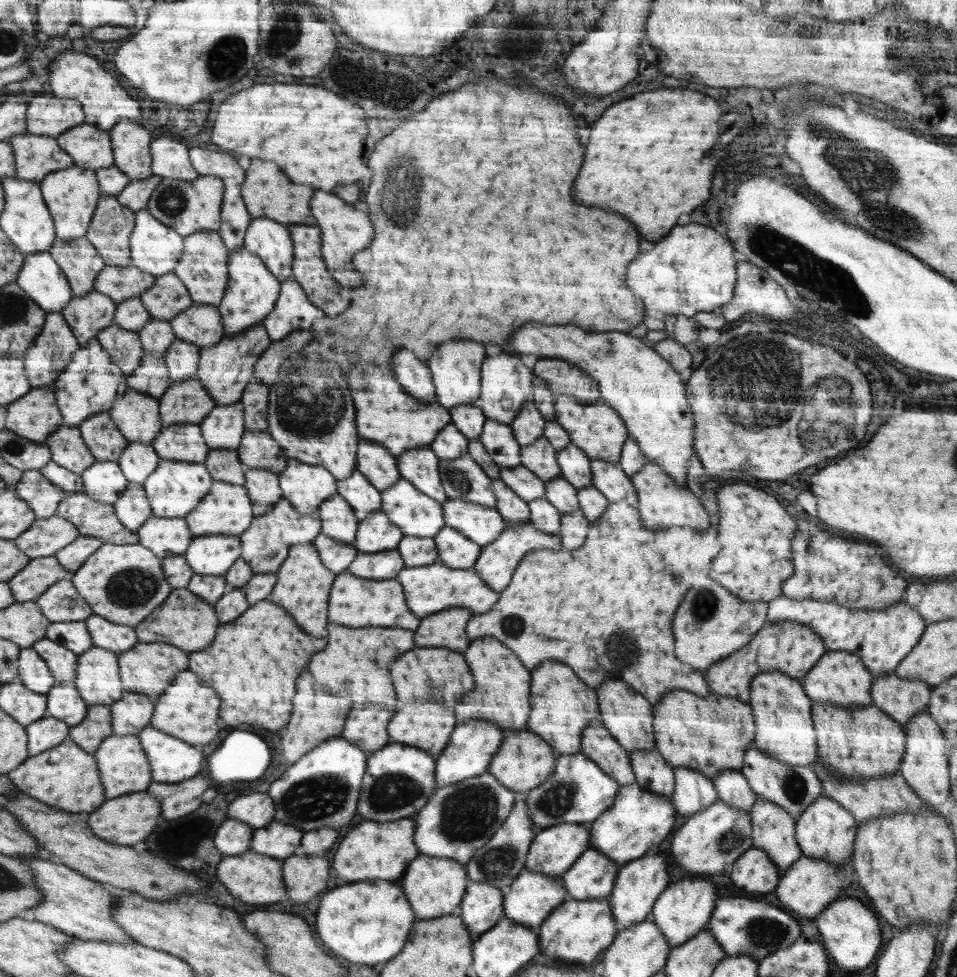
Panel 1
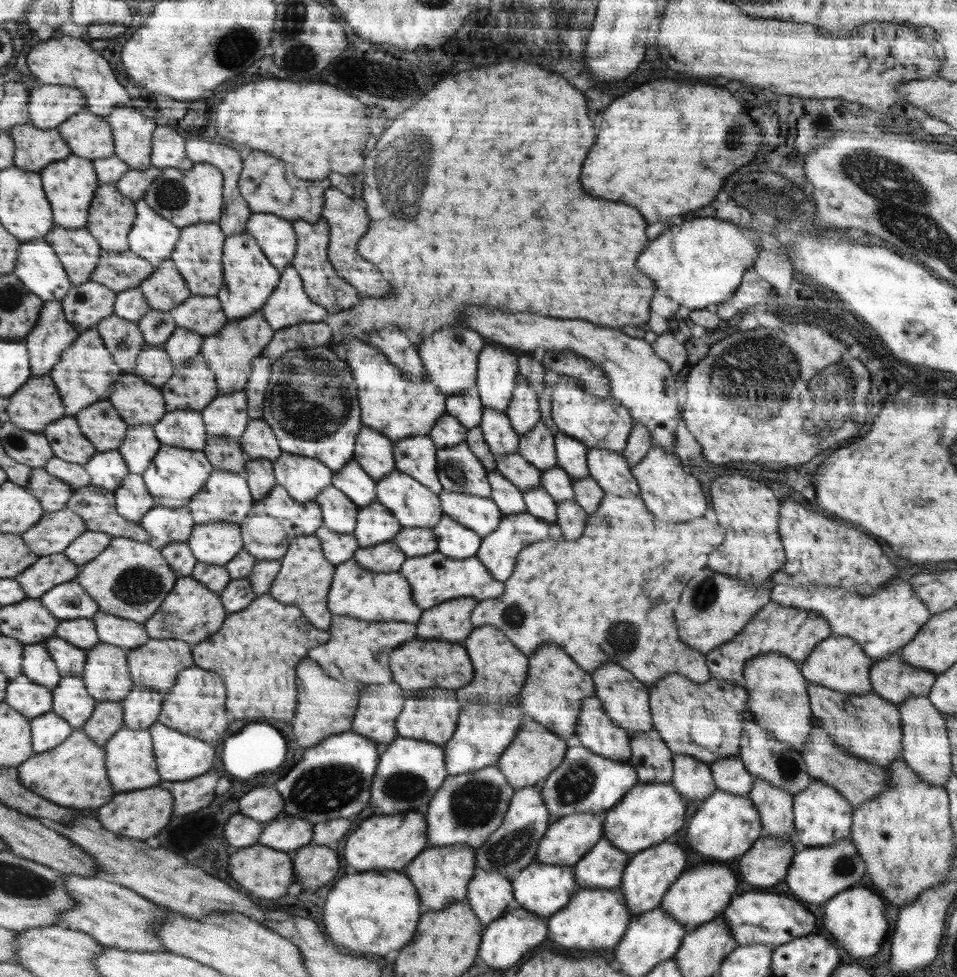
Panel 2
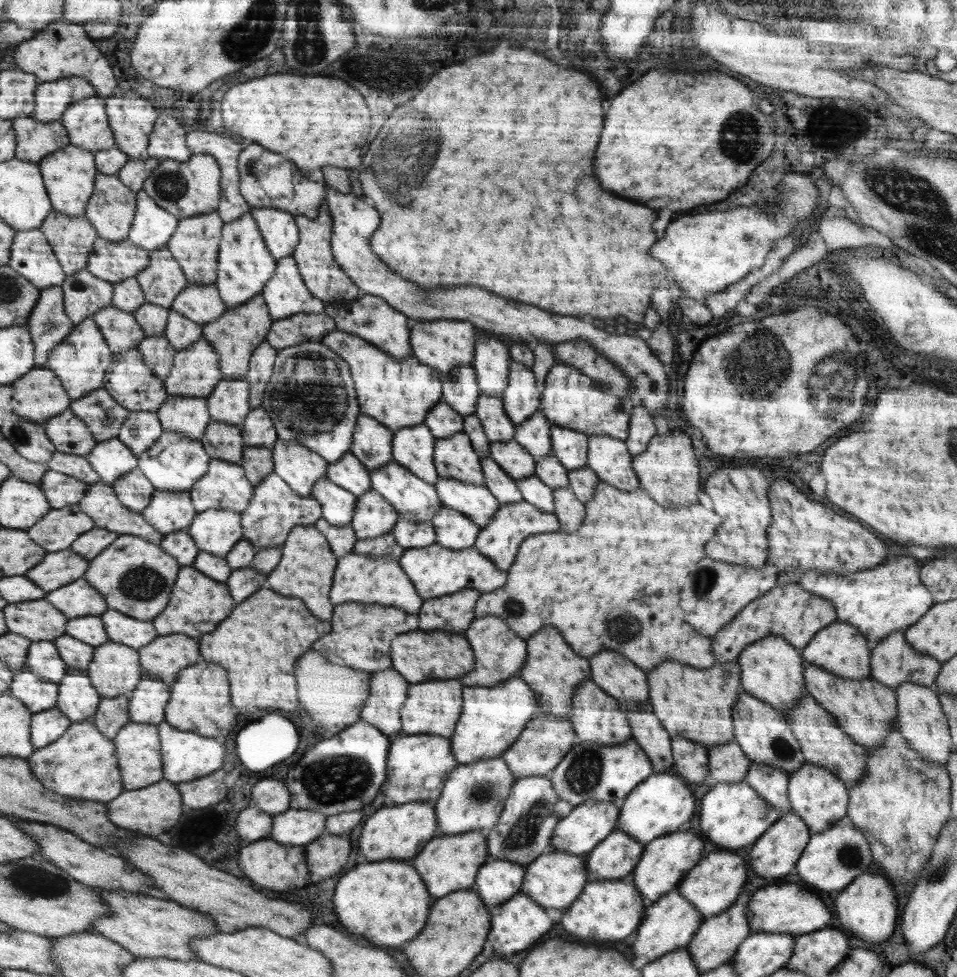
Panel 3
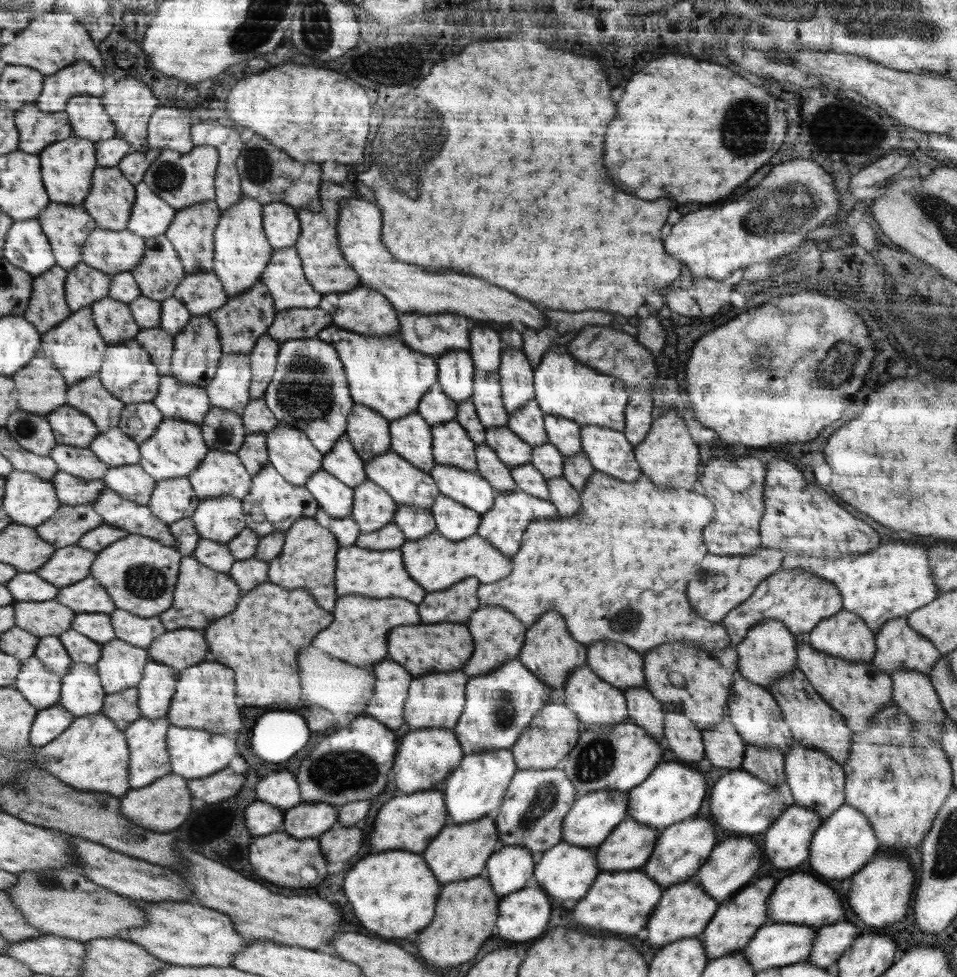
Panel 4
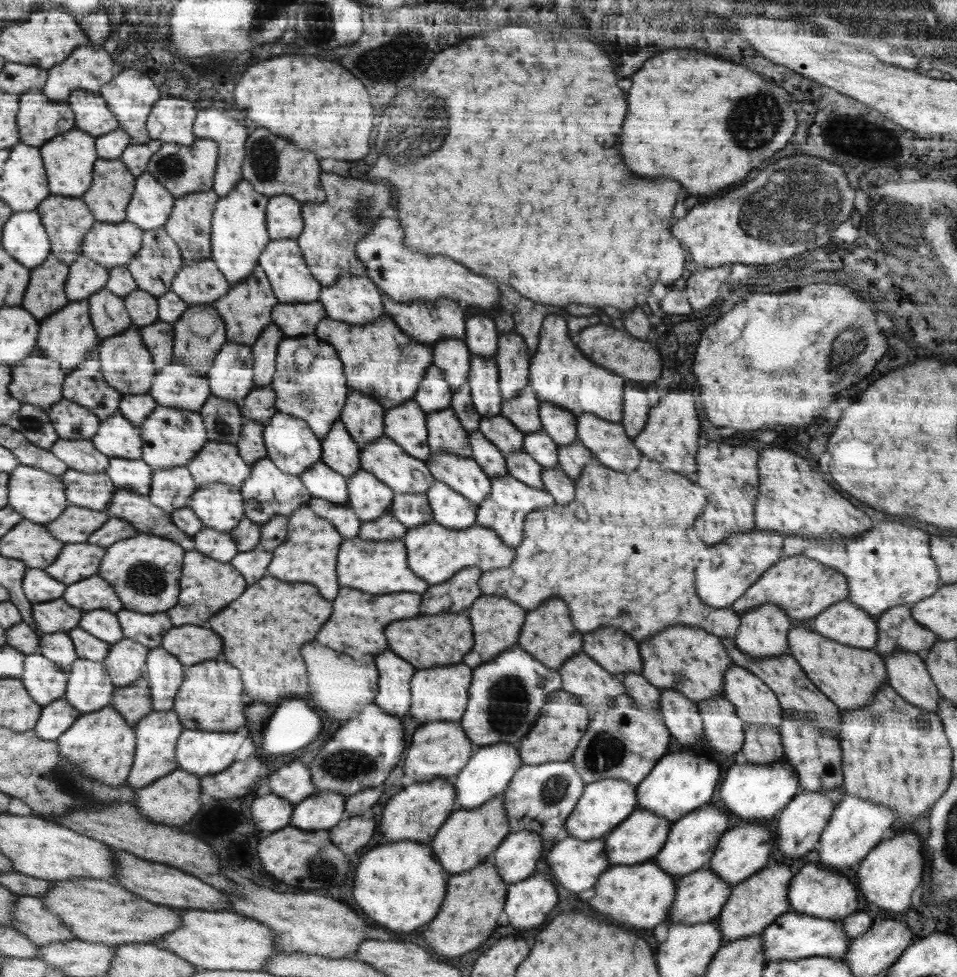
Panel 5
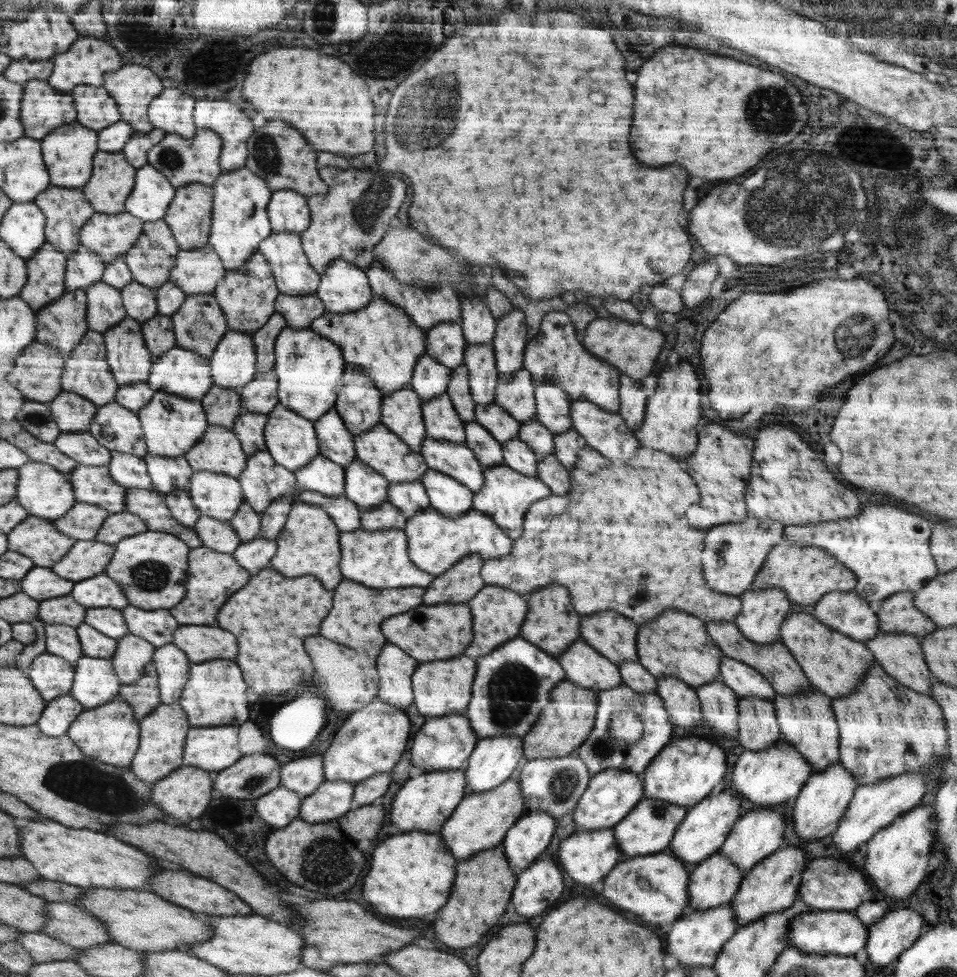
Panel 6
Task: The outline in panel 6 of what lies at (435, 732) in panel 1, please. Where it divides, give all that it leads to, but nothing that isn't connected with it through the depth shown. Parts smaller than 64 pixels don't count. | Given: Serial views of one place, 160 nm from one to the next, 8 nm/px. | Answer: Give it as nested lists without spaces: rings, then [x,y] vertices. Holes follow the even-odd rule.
[[[460,656],[452,660],[426,661],[416,670],[412,682],[416,682],[415,706],[420,714],[426,716],[444,716],[450,713],[466,714],[466,710],[474,696],[475,677],[478,673],[477,660],[469,656]]]

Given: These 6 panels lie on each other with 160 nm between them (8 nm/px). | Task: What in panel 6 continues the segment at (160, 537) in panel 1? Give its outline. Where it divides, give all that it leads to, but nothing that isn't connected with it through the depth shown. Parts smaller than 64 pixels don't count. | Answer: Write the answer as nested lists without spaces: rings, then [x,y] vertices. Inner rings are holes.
[[[147,452],[143,459],[146,461],[154,491],[166,496],[172,490],[186,490],[188,481],[194,472],[183,456],[163,457]]]

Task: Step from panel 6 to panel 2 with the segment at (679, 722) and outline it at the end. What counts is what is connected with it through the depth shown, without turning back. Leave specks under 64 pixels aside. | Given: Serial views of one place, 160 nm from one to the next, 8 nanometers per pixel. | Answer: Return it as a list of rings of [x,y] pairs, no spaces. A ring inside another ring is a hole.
[[[684,753],[673,754],[671,783],[684,799],[699,803],[717,789],[709,765]]]

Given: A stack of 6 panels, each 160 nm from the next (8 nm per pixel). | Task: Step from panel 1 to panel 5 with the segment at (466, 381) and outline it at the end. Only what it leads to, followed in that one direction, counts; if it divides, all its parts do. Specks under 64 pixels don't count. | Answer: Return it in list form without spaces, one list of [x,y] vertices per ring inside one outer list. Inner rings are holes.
[[[386,293],[383,295],[383,306],[386,314],[400,326],[404,334],[416,339],[416,342],[435,344],[442,339],[464,339],[464,312],[451,298],[439,298],[435,301],[418,300],[410,302],[396,302]]]

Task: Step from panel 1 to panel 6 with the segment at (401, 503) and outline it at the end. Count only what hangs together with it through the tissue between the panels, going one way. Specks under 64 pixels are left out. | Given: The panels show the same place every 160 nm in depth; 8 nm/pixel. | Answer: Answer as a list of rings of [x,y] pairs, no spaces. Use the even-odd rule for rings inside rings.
[[[382,423],[366,433],[355,435],[354,441],[356,457],[374,468],[380,475],[388,478],[389,482],[420,481],[430,468],[420,452],[412,450],[412,446]]]

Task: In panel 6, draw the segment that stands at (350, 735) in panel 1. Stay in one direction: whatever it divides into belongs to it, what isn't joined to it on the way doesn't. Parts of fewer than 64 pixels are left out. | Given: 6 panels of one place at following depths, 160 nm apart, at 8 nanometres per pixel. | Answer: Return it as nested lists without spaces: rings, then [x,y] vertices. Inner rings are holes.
[[[388,644],[378,657],[380,674],[380,696],[392,706],[406,708],[412,704],[412,684],[410,676],[414,674],[418,662],[410,658],[402,648]]]

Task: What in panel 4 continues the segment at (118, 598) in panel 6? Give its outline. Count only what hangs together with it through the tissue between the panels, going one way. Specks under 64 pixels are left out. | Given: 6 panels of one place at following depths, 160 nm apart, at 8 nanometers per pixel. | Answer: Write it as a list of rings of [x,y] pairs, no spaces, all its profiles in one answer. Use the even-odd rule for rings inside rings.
[[[84,578],[84,582],[76,582],[76,586],[60,588],[55,596],[58,602],[64,602],[77,614],[106,613],[117,609],[108,590],[96,578]]]

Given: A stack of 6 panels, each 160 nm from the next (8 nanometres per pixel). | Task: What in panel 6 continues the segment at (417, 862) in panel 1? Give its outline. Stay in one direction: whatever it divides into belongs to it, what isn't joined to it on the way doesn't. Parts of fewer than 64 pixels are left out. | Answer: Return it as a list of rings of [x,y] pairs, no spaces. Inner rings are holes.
[[[510,778],[492,790],[467,794],[462,804],[451,815],[451,819],[443,825],[444,830],[440,834],[448,838],[448,846],[452,846],[452,854],[456,854],[456,858],[460,860],[466,860],[506,840],[507,833],[524,815],[524,804],[520,782]]]

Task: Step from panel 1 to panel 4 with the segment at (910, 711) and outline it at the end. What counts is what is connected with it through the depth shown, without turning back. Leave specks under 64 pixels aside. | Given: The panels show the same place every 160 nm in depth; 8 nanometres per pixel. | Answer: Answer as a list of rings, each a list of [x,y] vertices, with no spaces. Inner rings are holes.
[[[907,617],[893,618],[885,622],[875,633],[876,652],[873,656],[878,670],[884,674],[894,674],[898,670],[914,670],[920,674],[929,675],[934,663],[941,657],[940,651],[925,636],[918,634],[907,621]]]

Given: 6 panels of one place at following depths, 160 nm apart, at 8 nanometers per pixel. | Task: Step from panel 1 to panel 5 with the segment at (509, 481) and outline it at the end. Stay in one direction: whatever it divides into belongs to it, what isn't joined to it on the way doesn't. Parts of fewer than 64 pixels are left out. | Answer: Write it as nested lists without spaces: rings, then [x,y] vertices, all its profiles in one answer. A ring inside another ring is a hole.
[[[502,414],[491,417],[481,417],[479,431],[487,439],[490,439],[490,442],[495,444],[500,449],[500,452],[503,452],[504,456],[523,450],[525,434],[521,430],[518,430],[518,428]]]

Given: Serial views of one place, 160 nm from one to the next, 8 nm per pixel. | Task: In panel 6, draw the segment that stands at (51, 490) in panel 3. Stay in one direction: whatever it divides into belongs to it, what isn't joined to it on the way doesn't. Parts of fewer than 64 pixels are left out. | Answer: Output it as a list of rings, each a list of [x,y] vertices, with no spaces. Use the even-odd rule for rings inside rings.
[[[78,465],[70,472],[75,501],[104,506],[104,510],[122,512],[127,488],[120,486],[109,473],[107,465]]]

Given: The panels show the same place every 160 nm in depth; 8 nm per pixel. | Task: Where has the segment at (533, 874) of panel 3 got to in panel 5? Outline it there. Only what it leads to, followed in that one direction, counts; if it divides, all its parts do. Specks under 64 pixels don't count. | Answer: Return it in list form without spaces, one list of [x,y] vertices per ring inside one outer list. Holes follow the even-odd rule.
[[[569,836],[563,841],[558,841],[547,855],[547,862],[550,865],[552,876],[570,892],[582,892],[590,890],[600,874],[610,868],[608,866],[608,855],[604,846],[605,838],[595,838],[589,841]]]

